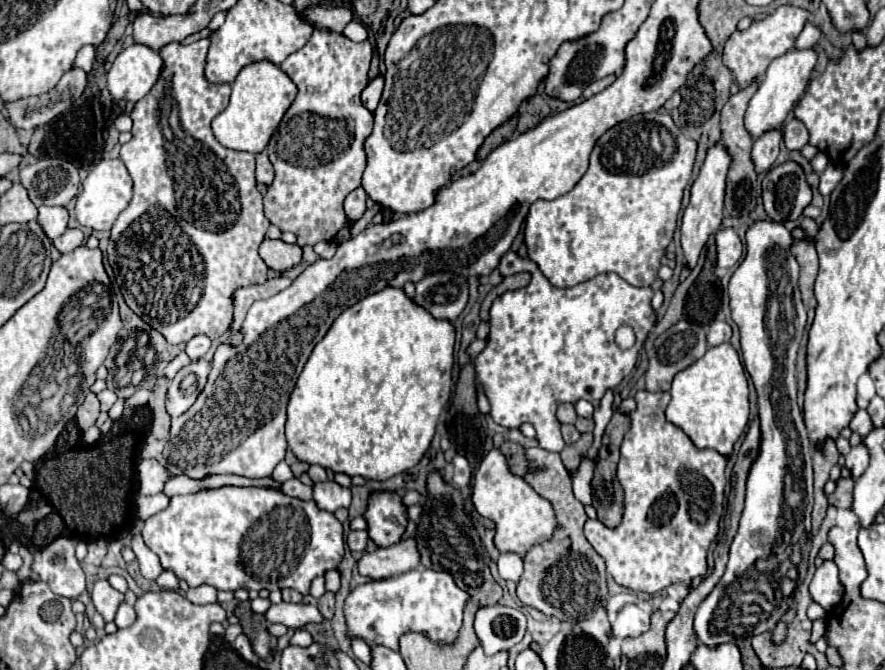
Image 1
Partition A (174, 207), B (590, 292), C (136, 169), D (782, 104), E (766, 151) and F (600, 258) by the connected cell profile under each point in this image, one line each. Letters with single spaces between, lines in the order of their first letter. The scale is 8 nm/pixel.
A C
B
D
E
F

